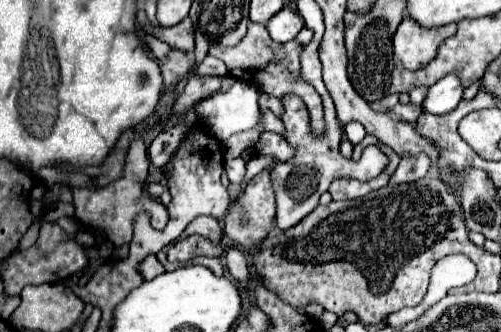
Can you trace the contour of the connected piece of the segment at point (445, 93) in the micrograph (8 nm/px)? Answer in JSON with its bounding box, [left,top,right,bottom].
[423,74,463,114]

